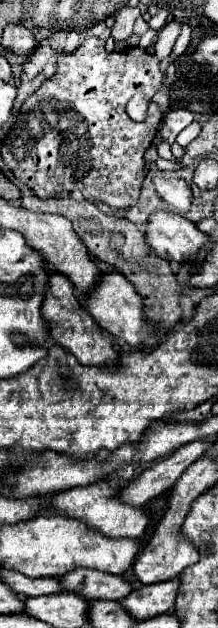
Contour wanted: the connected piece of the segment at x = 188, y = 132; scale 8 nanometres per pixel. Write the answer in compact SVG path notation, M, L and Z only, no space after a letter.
M193 121L191 125L187 125L179 135L177 135L177 143L181 145L181 147L185 147L191 139L195 139L197 135L199 135L199 131L201 131L201 125L199 125L199 121Z

